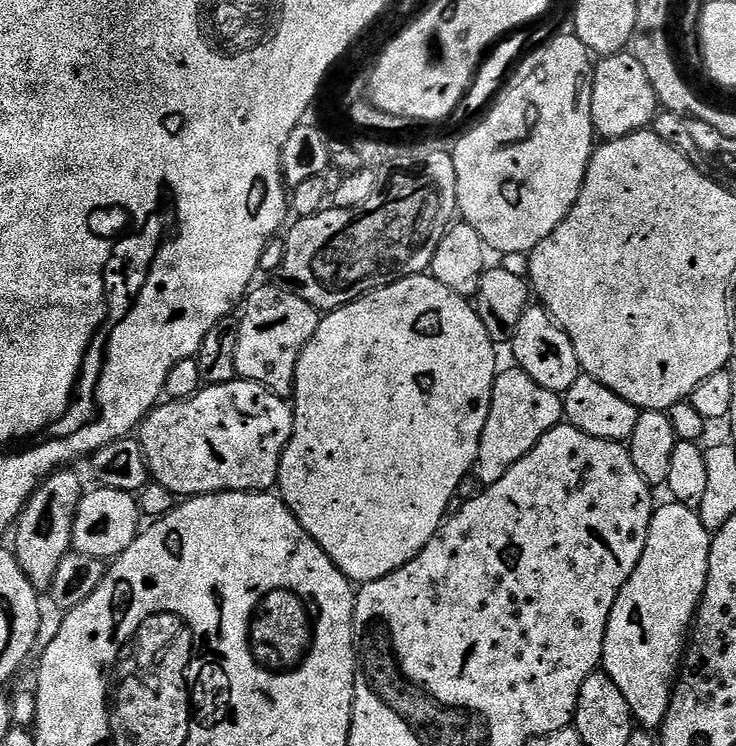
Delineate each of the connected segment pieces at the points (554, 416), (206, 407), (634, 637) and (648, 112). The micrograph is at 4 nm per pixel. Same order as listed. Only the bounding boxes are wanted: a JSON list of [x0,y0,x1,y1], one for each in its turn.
[[474,366,564,486],[138,378,293,498],[602,502,712,730],[592,51,658,140]]

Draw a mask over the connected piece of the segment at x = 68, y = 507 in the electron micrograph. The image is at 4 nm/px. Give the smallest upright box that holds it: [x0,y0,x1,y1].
[14,470,86,594]

